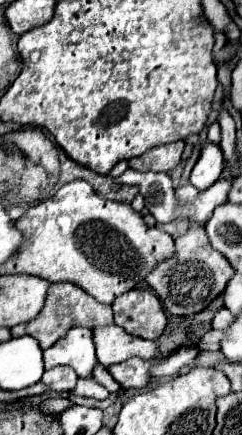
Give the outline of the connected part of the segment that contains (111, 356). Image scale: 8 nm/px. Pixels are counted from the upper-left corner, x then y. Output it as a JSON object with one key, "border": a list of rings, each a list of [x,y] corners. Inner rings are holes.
{"border":[[[117,325],[95,327],[93,333],[97,345],[97,359],[103,367],[127,361],[129,357],[139,357],[147,361],[157,355],[157,345],[153,341],[129,335]]]}

